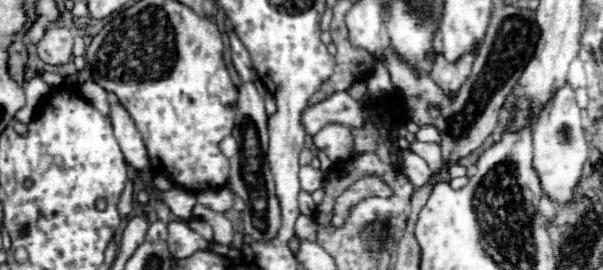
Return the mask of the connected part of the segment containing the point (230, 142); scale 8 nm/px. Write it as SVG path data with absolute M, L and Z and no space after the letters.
M231 135L221 141L220 149L226 157L230 158L239 153L240 146L238 146L238 142L236 142L236 139Z

